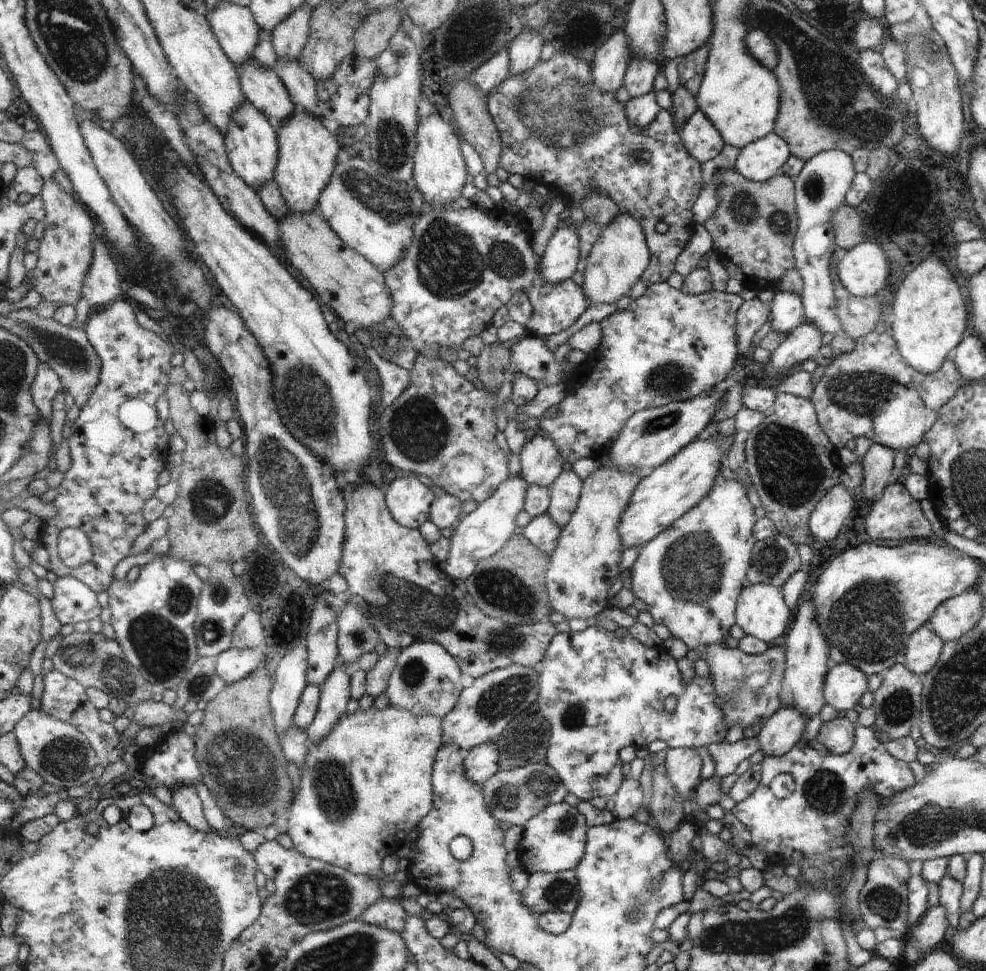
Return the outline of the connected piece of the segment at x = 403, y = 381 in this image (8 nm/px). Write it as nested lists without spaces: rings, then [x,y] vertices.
[[[365,344],[365,354],[378,372],[381,381],[381,398],[385,402],[383,406],[391,407],[405,390],[409,388],[412,376],[405,368],[385,360],[371,345],[367,346]]]

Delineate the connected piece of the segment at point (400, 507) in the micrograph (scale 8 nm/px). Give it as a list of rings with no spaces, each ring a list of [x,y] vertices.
[[[416,474],[396,478],[386,486],[385,495],[392,515],[407,528],[419,529],[431,520],[431,506],[437,496]]]

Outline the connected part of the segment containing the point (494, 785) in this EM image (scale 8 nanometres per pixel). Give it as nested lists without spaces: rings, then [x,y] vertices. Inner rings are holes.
[[[533,763],[515,770],[500,770],[482,785],[482,789],[493,816],[505,824],[520,827],[543,812],[547,806],[564,802],[563,800],[569,792],[557,771],[548,763]]]

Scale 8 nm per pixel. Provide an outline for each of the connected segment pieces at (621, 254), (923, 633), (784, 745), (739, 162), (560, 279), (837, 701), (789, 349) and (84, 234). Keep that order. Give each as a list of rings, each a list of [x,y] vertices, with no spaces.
[[[621,212],[612,224],[603,230],[588,258],[582,287],[588,296],[589,307],[597,304],[615,304],[631,292],[631,288],[642,280],[652,262],[652,253],[645,236],[645,229],[636,216]]]
[[[925,624],[921,625],[909,636],[902,664],[911,674],[920,677],[933,668],[942,648],[943,640],[939,640],[935,632],[931,632]]]
[[[779,707],[769,718],[762,720],[761,730],[754,737],[765,755],[779,756],[801,740],[807,721],[797,708]]]
[[[771,133],[740,147],[733,167],[747,180],[763,182],[779,173],[789,155],[785,141]]]
[[[563,225],[547,244],[541,260],[541,276],[549,284],[564,283],[578,270],[581,256],[581,238],[575,228]]]
[[[847,663],[829,665],[823,680],[824,704],[847,715],[865,692],[867,678],[861,670]]]
[[[801,322],[786,335],[781,344],[770,352],[769,361],[764,364],[768,376],[778,377],[783,370],[795,364],[813,359],[821,346],[821,334],[807,322]]]
[[[54,178],[44,183],[40,194],[44,200],[46,217],[44,234],[38,248],[38,261],[31,271],[32,286],[44,300],[60,305],[75,305],[82,297],[87,270],[93,260],[95,240],[100,235],[98,225],[91,220],[81,201],[65,192]]]

